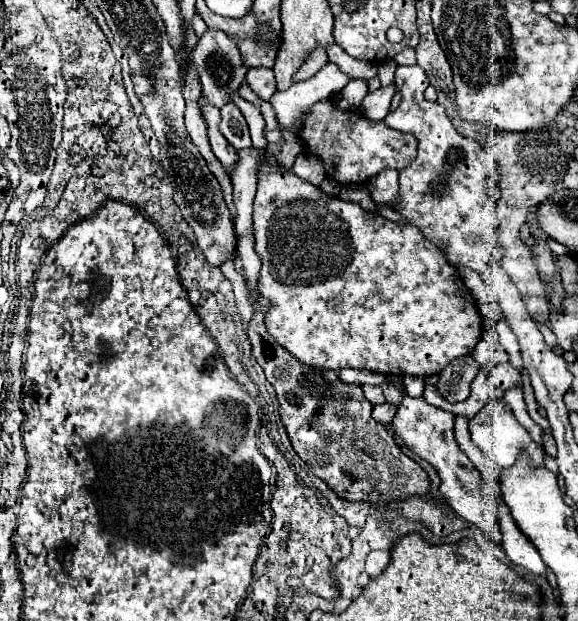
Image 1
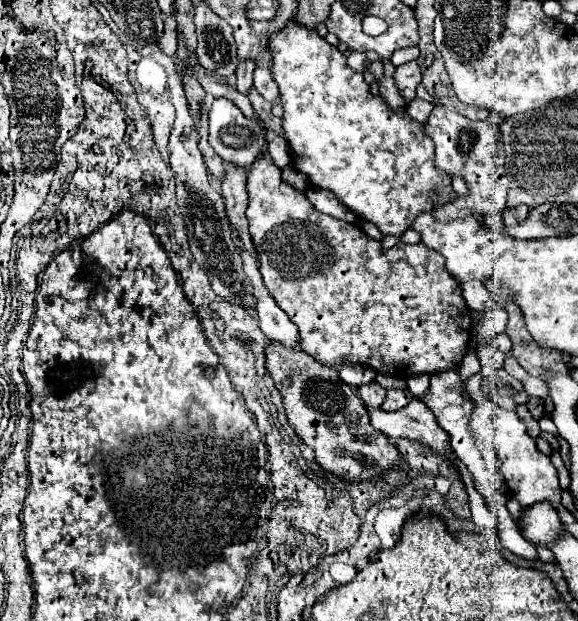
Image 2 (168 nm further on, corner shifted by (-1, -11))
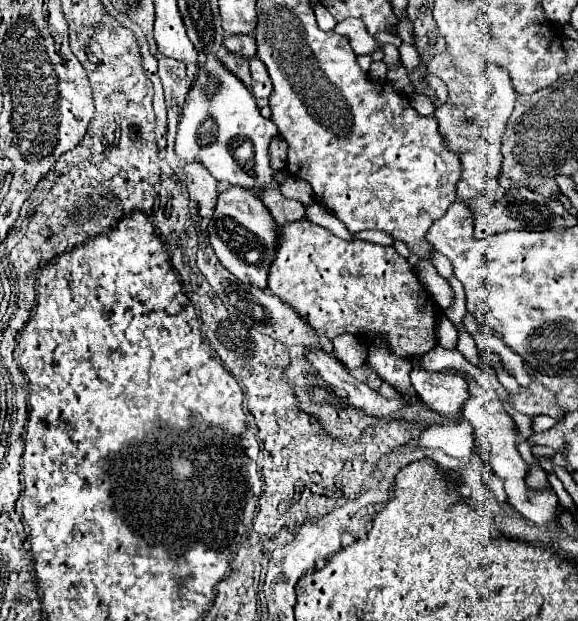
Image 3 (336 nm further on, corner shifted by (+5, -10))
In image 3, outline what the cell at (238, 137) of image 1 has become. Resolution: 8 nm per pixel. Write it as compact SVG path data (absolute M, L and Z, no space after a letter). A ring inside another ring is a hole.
M208 54L180 114L176 154L186 162L202 162L216 180L226 180L242 188L264 188L270 186L274 174L266 148L276 134L276 126L260 114L248 88L218 58Z

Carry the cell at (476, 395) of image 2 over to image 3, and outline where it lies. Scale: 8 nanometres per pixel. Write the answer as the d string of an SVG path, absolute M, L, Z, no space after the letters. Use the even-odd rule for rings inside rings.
M453 274L447 280L454 292L454 304L444 313L456 329L462 329L464 328L462 320L467 313L465 291L462 283Z

